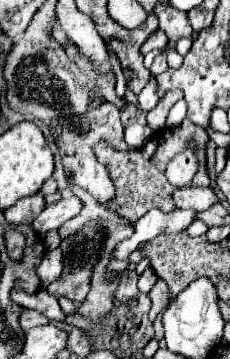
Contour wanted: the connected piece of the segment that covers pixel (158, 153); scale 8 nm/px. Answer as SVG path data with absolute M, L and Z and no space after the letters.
M185 119L179 127L173 127L171 135L153 135L141 149L131 149L129 153L119 153L113 151L107 143L97 147L97 157L99 161L103 161L109 167L111 179L115 183L115 199L109 201L107 207L117 209L123 217L127 217L131 223L135 223L139 217L143 217L149 209L157 207L161 211L173 211L173 201L169 199L173 193L173 185L167 181L165 177L165 169L169 165L169 161L185 151L189 147L189 143L205 143L207 131L201 125L191 123L189 119Z

